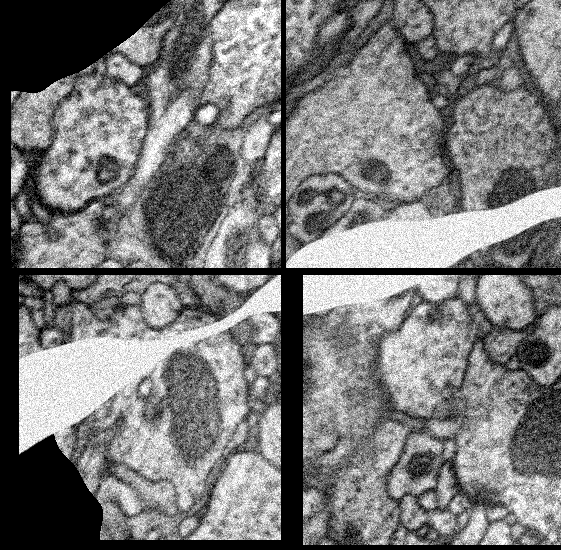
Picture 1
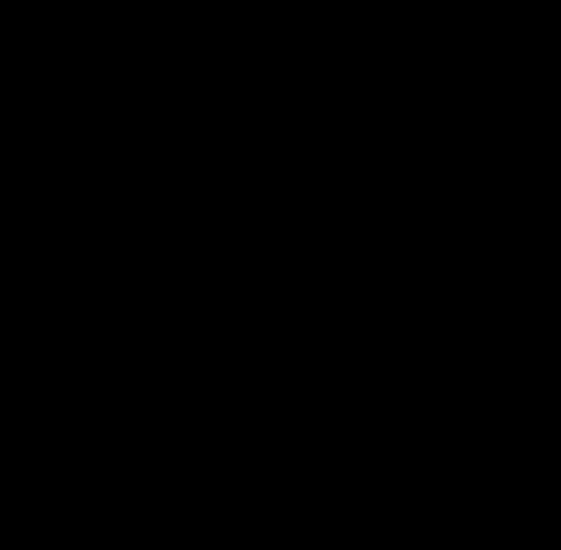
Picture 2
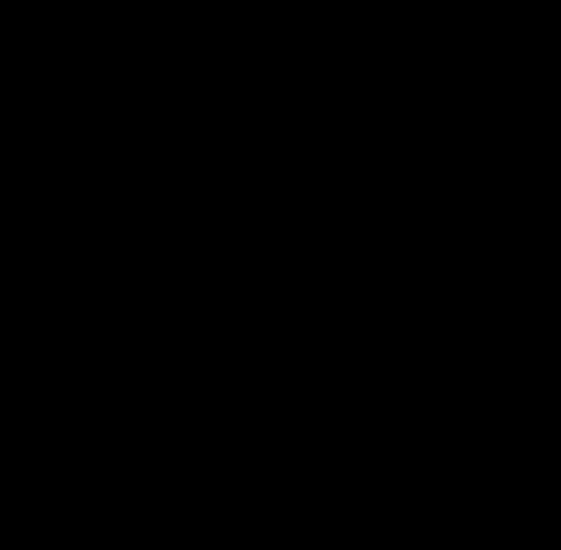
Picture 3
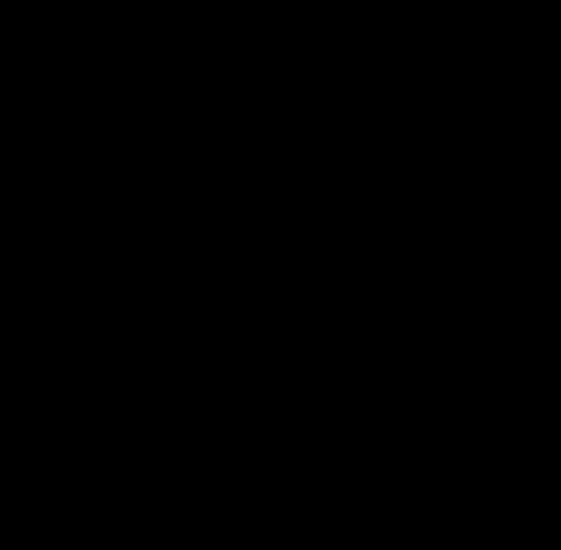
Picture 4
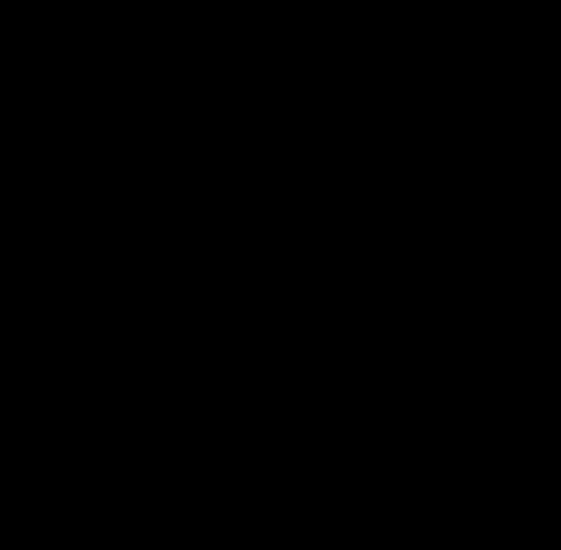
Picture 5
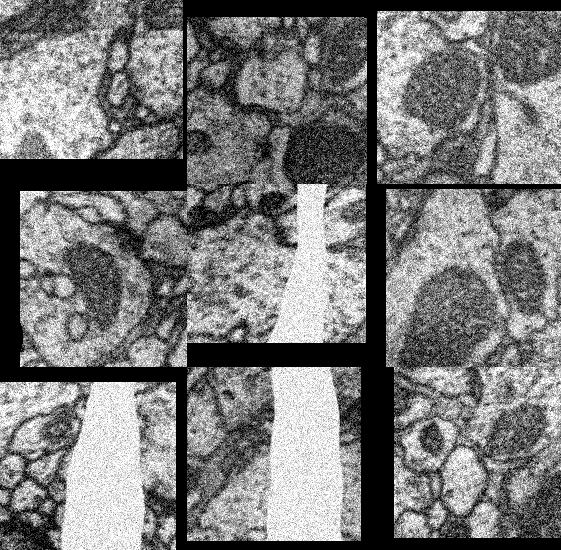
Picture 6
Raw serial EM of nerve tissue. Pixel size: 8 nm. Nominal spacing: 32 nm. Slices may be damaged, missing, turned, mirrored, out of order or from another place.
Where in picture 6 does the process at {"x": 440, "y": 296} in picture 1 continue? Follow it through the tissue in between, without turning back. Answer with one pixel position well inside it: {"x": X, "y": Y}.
{"x": 425, "y": 446}

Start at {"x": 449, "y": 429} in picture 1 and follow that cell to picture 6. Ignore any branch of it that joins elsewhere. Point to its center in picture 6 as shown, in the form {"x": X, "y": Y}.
{"x": 534, "y": 229}

